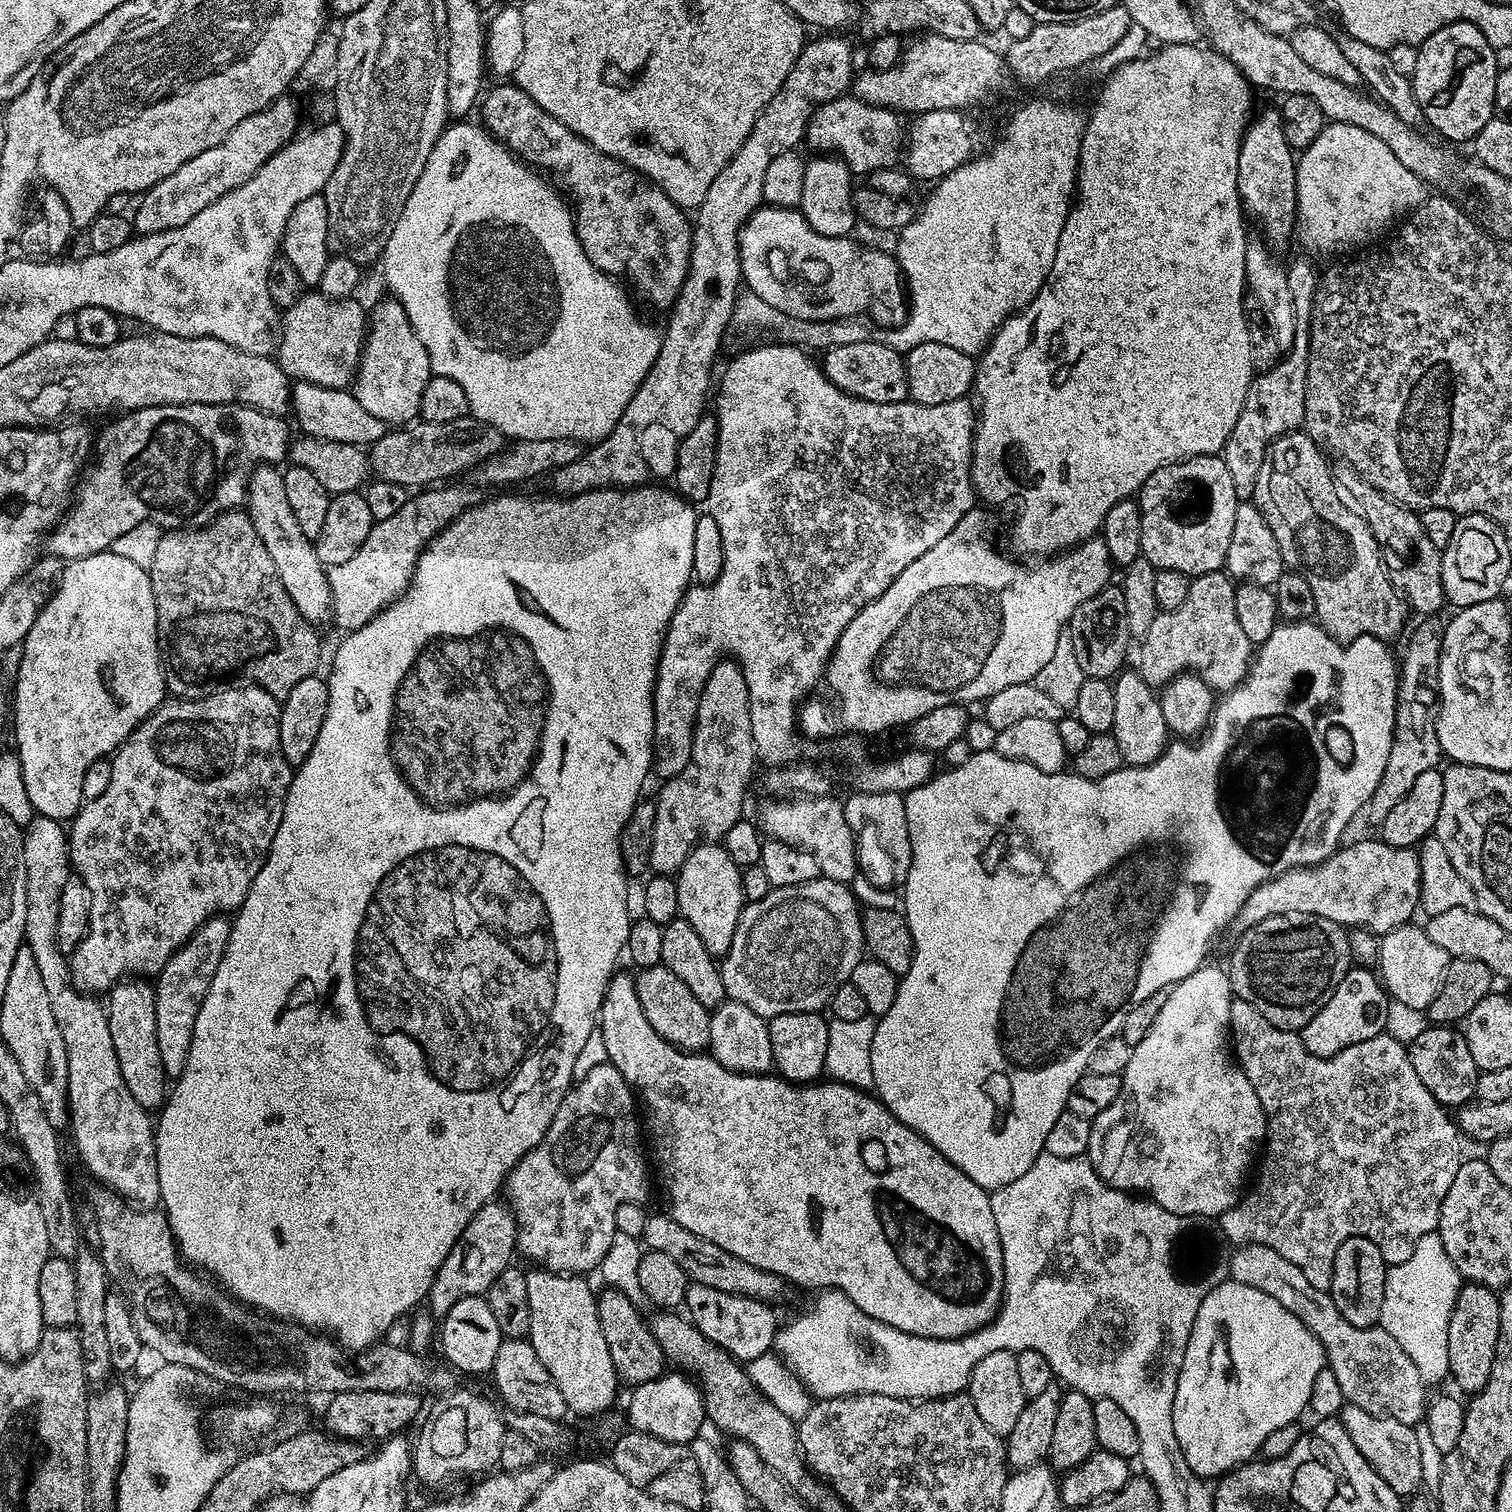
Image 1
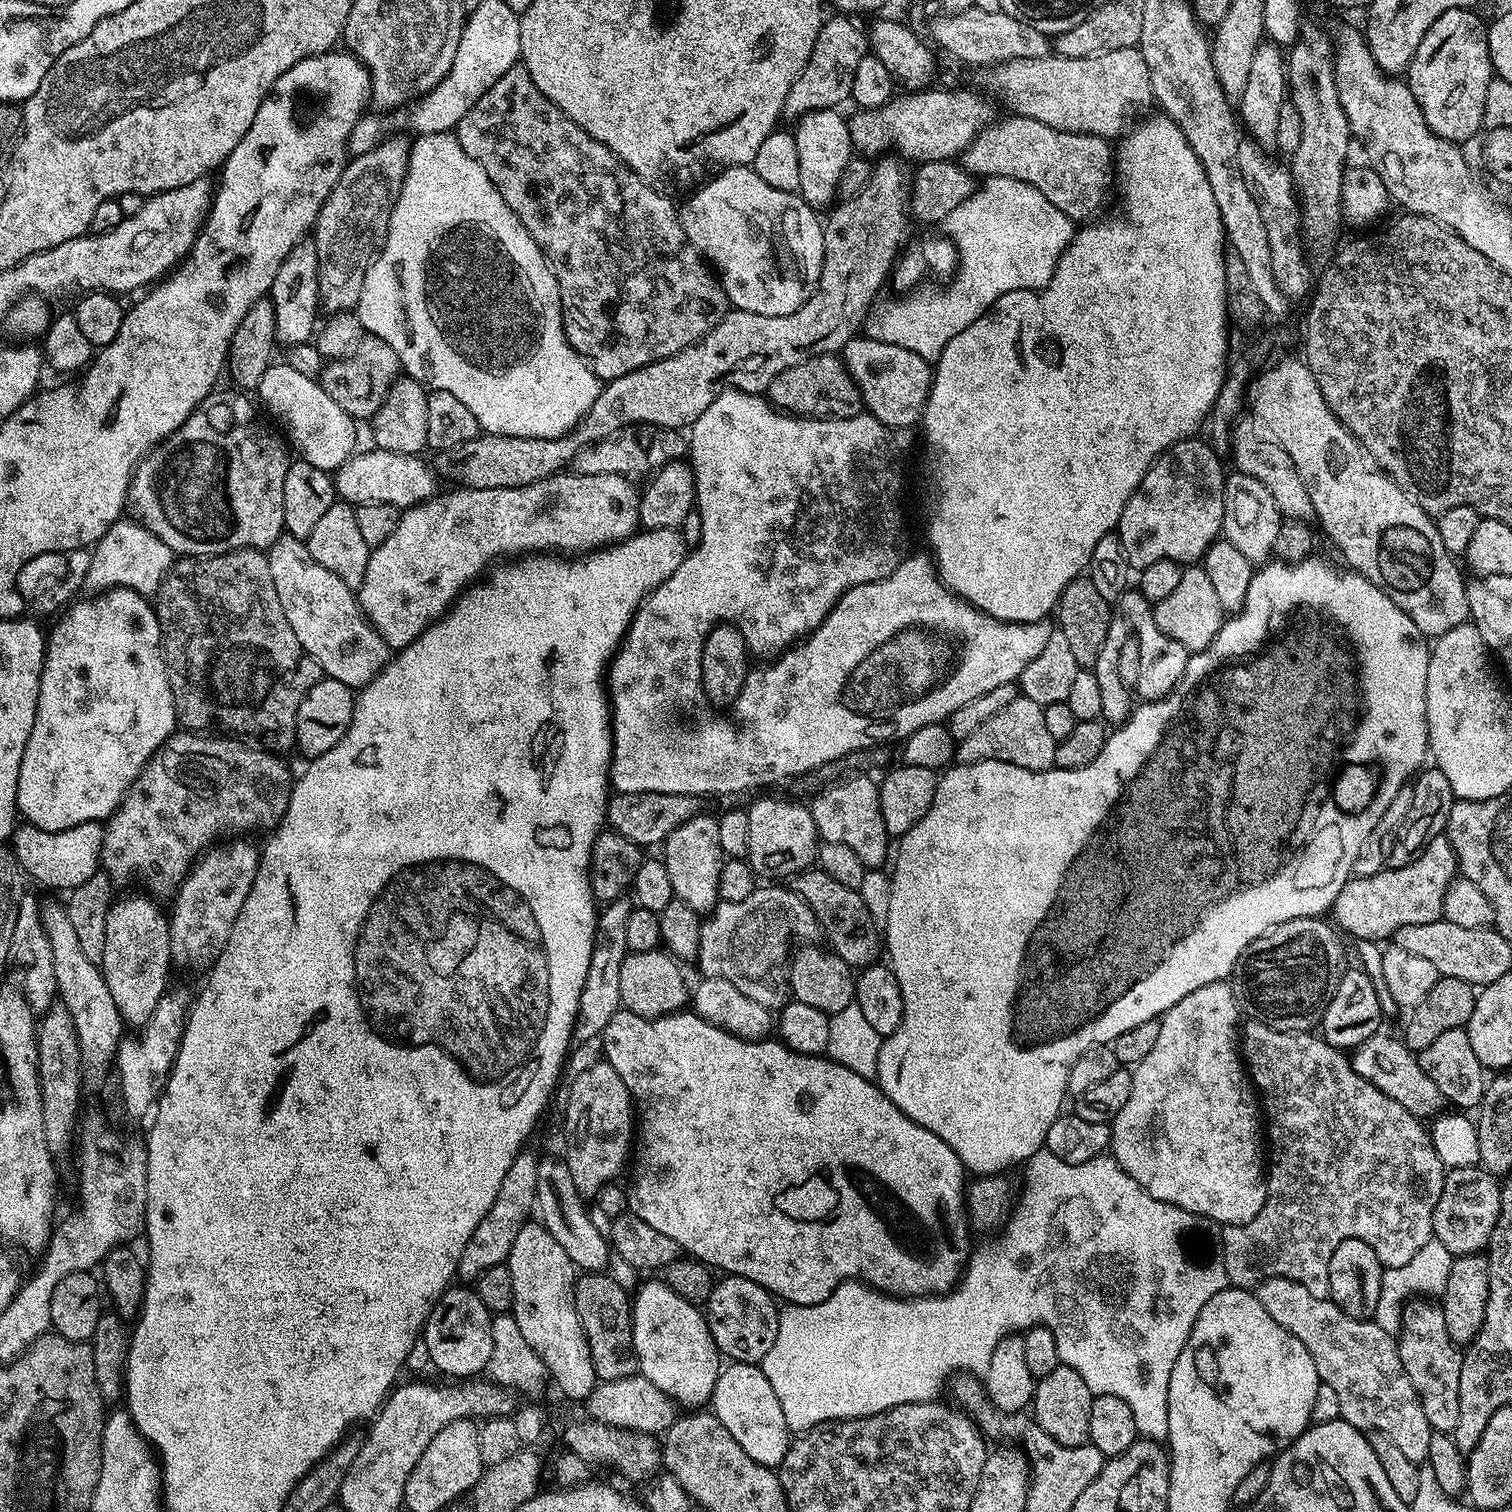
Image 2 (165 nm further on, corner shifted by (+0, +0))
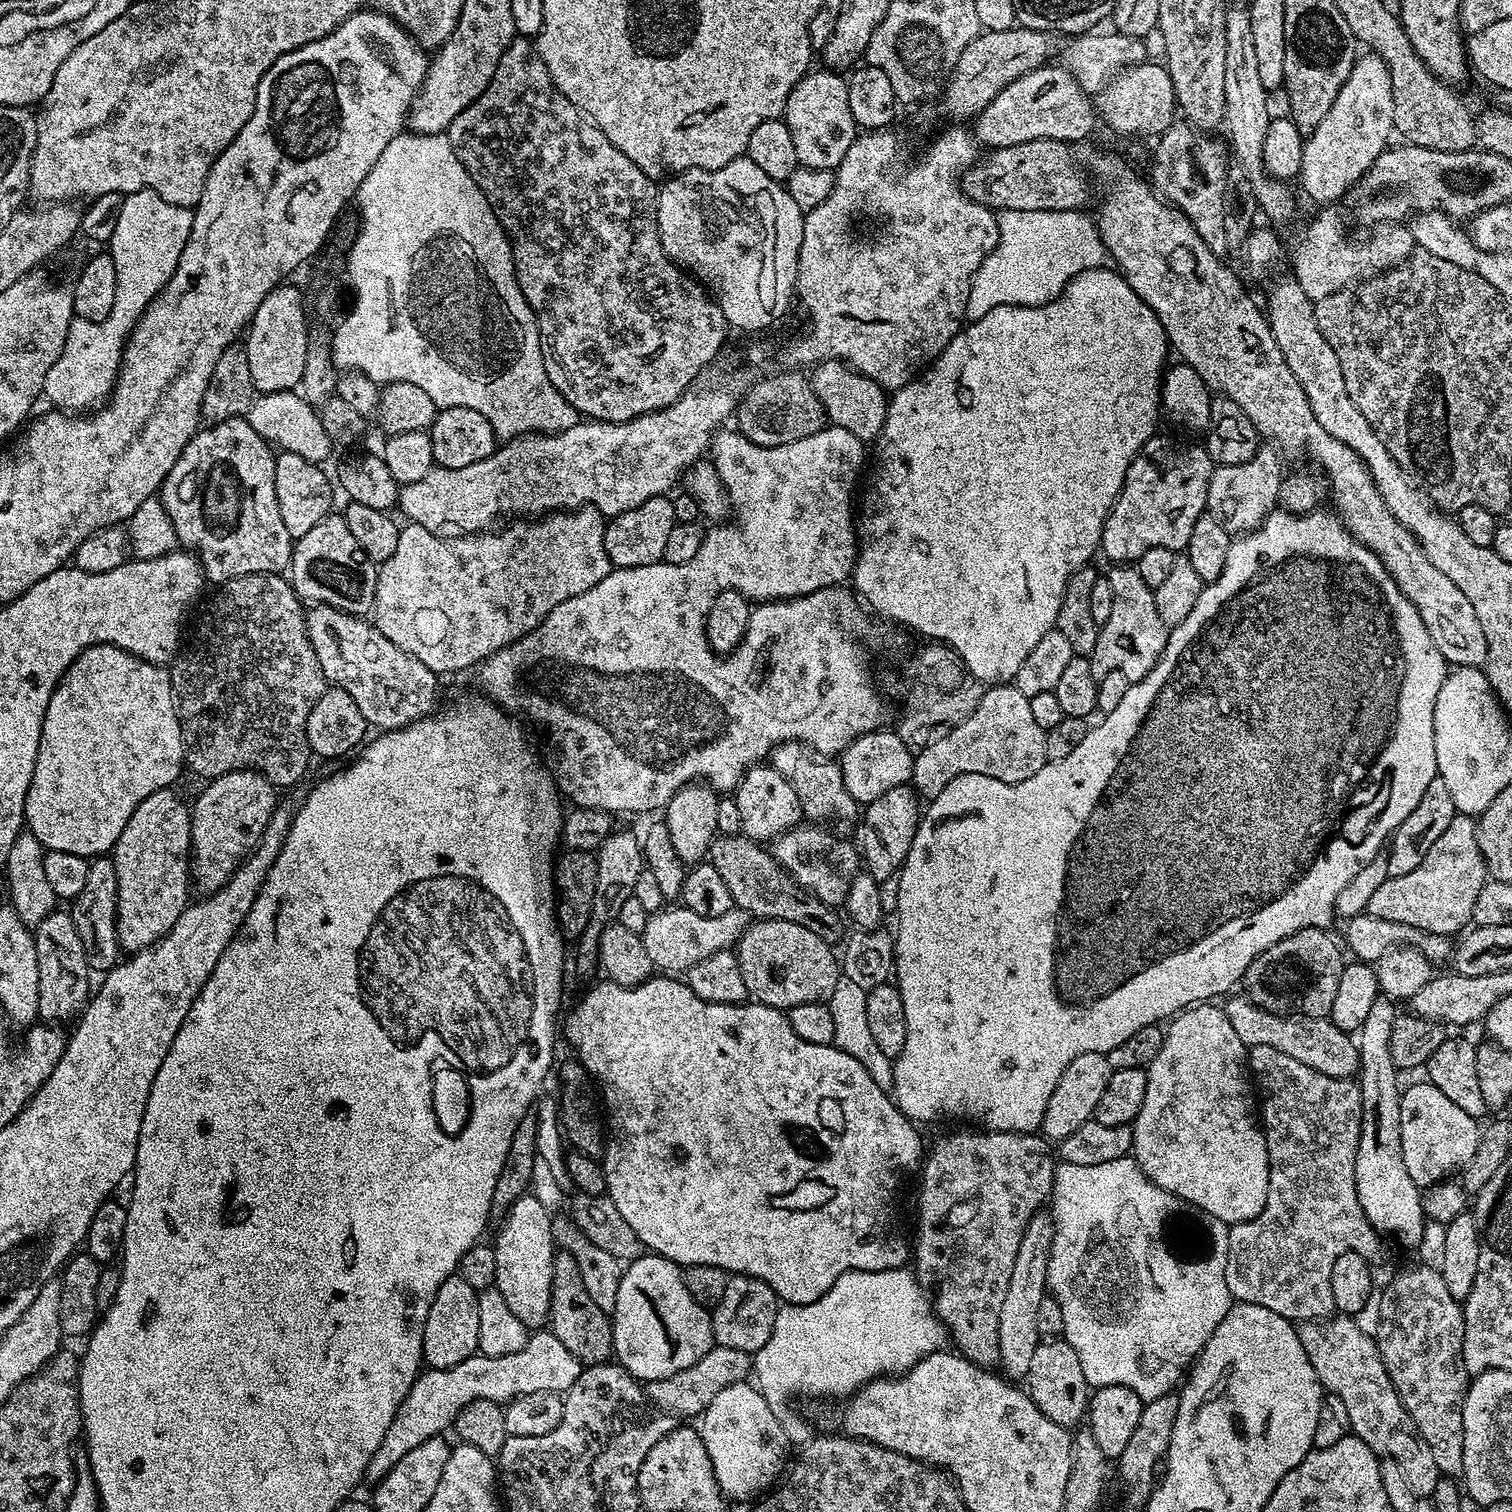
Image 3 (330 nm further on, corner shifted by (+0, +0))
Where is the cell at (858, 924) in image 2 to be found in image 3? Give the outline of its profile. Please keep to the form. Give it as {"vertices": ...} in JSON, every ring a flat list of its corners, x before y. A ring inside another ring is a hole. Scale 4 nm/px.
{"vertices":[[743,834,717,835,707,859,714,870,722,874,726,887,730,889,733,905,741,912,748,913,749,917,798,922,798,926,814,930,814,934,823,940,836,942,839,938,841,913,833,905,823,904,815,894,804,889,787,870,781,868,771,851,757,841]]}

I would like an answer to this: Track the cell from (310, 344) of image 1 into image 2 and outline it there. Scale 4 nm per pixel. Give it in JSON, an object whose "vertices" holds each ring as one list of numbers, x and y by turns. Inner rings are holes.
{"vertices":[[365,335,352,356,329,359,318,379,326,394,330,394,330,398,334,398,334,402,338,402,346,414,350,414,357,422,368,422,388,401,389,392,401,376,402,365,394,346,386,346,386,342,377,336]]}

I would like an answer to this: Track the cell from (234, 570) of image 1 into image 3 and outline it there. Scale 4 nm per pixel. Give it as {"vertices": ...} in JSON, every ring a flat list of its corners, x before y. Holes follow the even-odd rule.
{"vertices":[[275,572,239,576,219,585,215,591,208,609,201,614,200,621,197,622,196,629,192,632,192,641,189,644,187,641,181,647,176,659,170,665,172,694,176,698,176,713,180,719,184,739,184,759,187,767,193,768,198,775,204,776,205,781,214,780,222,774,239,768,250,768,254,772,261,772,272,783,273,788,283,790,303,778,304,771,308,768,308,760,313,759,312,748,308,745,306,738,306,718,310,718,310,710,314,710,314,702,322,698,326,687,324,671,318,662,318,654,314,654,314,646,308,637,308,627,304,621,305,605,292,589,291,583,283,575]]}

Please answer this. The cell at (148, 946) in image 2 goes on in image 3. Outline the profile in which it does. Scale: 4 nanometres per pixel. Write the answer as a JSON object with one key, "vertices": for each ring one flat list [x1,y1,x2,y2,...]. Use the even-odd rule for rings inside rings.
{"vertices":[[163,788,138,802,126,830,118,834,110,859,118,874,118,938,121,949,131,954,157,944,178,922,190,903,192,814,189,805,172,788]]}

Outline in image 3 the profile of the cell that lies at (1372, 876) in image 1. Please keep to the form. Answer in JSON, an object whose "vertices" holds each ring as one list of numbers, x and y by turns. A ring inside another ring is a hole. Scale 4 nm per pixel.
{"vertices":[[1458,814,1452,819,1450,826,1446,826,1442,838,1438,838,1438,842,1430,846,1418,870,1410,870,1410,874,1405,876,1389,876,1386,882,1382,882,1382,886,1378,886,1378,891,1368,903,1367,915,1374,918,1386,918,1386,922,1402,922,1406,926,1414,926,1430,934,1442,934,1452,938,1463,933,1473,923,1474,904,1478,902,1479,891,1482,890,1487,879,1489,879,1488,867,1476,837,1476,820,1473,817]]}

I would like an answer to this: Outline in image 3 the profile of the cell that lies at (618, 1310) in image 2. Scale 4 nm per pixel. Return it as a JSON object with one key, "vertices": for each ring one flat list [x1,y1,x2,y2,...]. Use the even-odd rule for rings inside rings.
{"vertices":[[557,1251,554,1258,554,1282,550,1294,550,1310,548,1311,547,1327,580,1360,581,1365,607,1364,613,1359,612,1321,609,1313,603,1312,595,1305,586,1285,582,1282,582,1274,578,1274,578,1262,570,1253]]}

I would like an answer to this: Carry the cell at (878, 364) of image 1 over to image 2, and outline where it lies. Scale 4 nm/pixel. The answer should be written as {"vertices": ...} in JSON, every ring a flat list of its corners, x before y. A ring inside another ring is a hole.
{"vertices":[[839,355,815,356,798,366,782,370,769,383,766,396,779,411,793,416,807,416,814,420,845,420,861,415,864,400,858,386,846,370]]}

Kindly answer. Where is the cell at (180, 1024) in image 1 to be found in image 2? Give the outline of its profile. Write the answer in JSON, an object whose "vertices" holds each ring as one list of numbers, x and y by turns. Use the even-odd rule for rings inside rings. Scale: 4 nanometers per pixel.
{"vertices":[[228,838,208,849,197,859,185,878,176,889,171,901,168,933,170,934,170,950,172,959,177,965,189,964,192,968,211,969,220,951,230,938,230,930,234,930,234,922,238,922,238,914,242,914,242,902,246,902,246,894,250,894,250,886,254,886,254,878,258,874,261,849,251,844,248,838]]}

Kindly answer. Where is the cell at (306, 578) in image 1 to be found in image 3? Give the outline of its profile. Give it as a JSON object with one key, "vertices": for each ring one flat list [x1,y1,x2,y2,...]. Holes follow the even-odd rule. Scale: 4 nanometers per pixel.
{"vertices":[[316,602,307,609,304,621,325,681,346,690,373,729,392,732,437,711,436,699,440,696,437,673,418,662,418,658,398,650,371,619,351,616,329,604]]}

